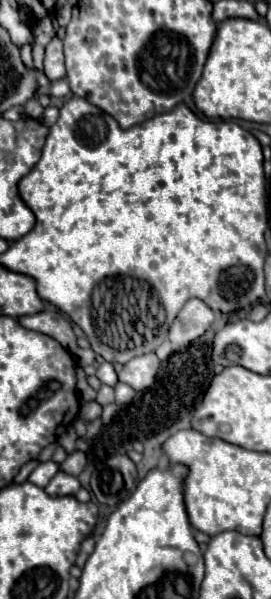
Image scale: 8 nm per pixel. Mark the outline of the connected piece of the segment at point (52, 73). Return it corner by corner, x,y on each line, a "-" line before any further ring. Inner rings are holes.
54,37
48,45
46,45
46,55
44,55
44,73
50,81
58,81
66,75
66,67
64,67
64,53
62,53
62,41
58,37

